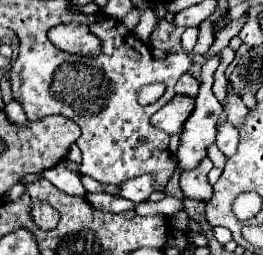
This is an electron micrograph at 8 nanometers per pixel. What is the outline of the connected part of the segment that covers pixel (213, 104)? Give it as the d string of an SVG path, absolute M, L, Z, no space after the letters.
M219 53L209 57L201 71L201 89L195 97L195 111L187 119L181 131L181 147L177 151L179 169L187 171L199 165L199 161L207 155L211 143L215 143L215 127L221 115L221 103L213 93L215 71L221 63Z

